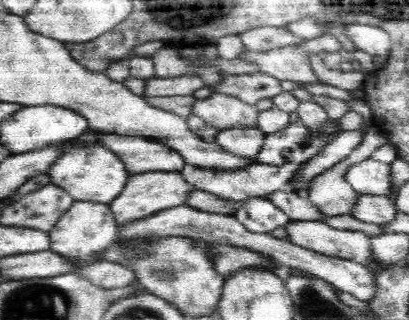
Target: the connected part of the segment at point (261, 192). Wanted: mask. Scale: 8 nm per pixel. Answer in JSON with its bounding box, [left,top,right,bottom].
[180,163,302,202]

